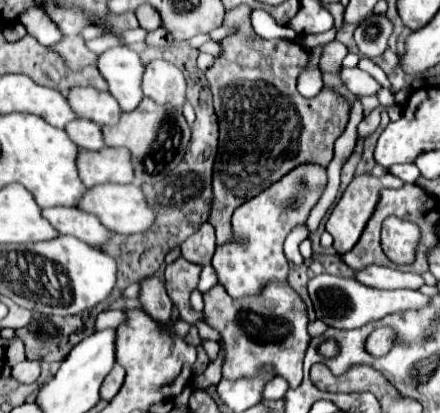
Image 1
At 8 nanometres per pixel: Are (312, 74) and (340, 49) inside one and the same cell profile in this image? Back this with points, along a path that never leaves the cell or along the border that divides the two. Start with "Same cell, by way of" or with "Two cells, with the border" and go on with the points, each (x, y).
Two cells, with the border (323, 47), (322, 55), (320, 56), (319, 61), (319, 69), (323, 73)

